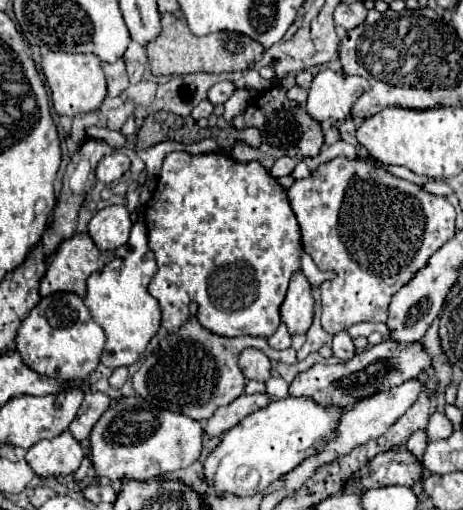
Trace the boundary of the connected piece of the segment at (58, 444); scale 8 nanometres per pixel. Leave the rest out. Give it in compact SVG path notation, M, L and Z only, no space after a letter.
M64 431L54 439L42 439L32 445L24 459L38 477L66 477L80 467L84 451L80 443Z

